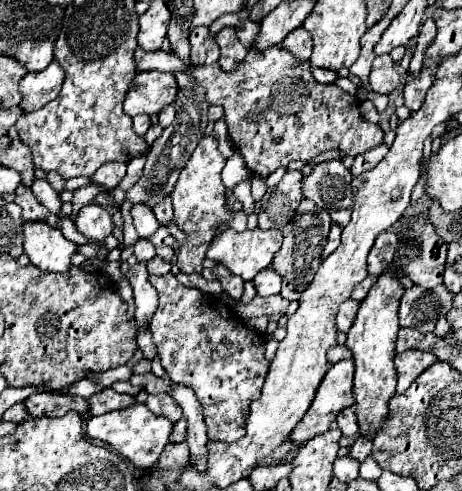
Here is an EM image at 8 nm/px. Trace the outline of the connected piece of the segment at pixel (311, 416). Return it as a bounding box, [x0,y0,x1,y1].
[290,359,354,445]

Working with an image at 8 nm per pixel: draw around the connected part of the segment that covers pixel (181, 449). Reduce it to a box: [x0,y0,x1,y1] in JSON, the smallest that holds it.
[158,443,190,469]

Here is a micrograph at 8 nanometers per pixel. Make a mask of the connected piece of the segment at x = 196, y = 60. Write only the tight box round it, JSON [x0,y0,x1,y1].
[190,27,218,65]

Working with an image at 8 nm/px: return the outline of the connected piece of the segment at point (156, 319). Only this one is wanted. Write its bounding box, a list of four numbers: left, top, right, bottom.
[148,273,270,441]

